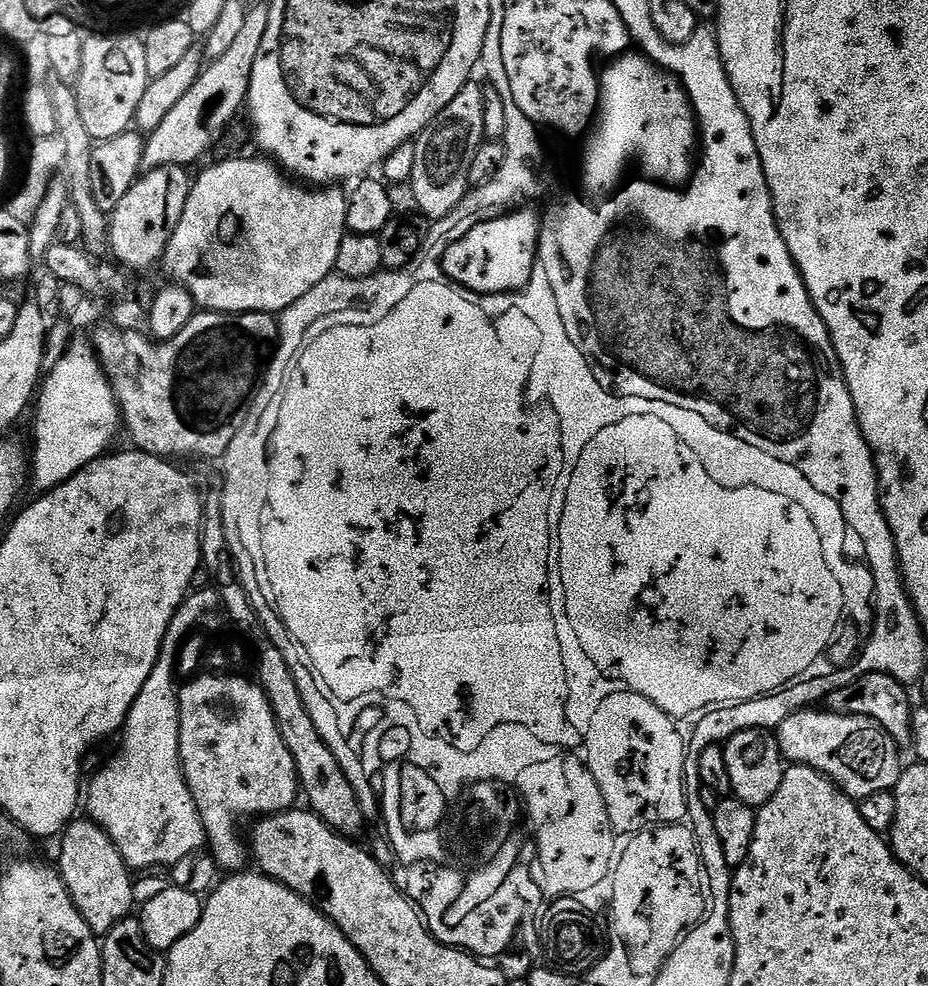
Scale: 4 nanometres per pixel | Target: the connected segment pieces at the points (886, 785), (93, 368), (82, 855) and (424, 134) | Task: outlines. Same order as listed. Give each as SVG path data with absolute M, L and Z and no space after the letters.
M809 706L790 714L775 729L774 735L785 761L805 764L833 780L846 795L859 802L870 794L890 792L900 781L902 763L898 745L876 720L868 716L850 716Z
M73 339L66 354L58 362L58 366L54 366L43 377L38 388L34 412L35 408L36 449L31 449L30 452L30 480L40 487L41 493L56 488L74 474L78 474L78 470L82 470L90 462L105 455L113 447L111 444L116 431L121 431L122 428L122 408L118 403L118 397L112 390L112 383L108 380L104 367L100 364L100 357L93 352L92 345L87 339Z
M73 819L59 837L58 871L74 906L78 906L82 918L86 918L86 926L90 926L97 938L103 938L110 930L114 930L114 926L118 926L118 922L133 915L132 903L136 900L136 892L132 889L133 873L118 846L114 846L110 834L106 834L106 830L92 819L80 819Z
M469 82L462 90L458 90L454 102L439 112L414 141L414 174L410 183L414 195L418 197L420 212L429 221L435 222L449 216L470 191L470 166L474 162L474 154L478 154L480 145L485 143L482 126L483 93L484 89L479 83Z

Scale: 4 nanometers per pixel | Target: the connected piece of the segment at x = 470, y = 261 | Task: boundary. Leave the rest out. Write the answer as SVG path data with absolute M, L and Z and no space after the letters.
M533 215L513 216L511 219L499 219L498 222L486 222L483 228L476 229L472 235L455 244L446 253L447 272L471 289L511 290L528 279L537 233L537 222Z

